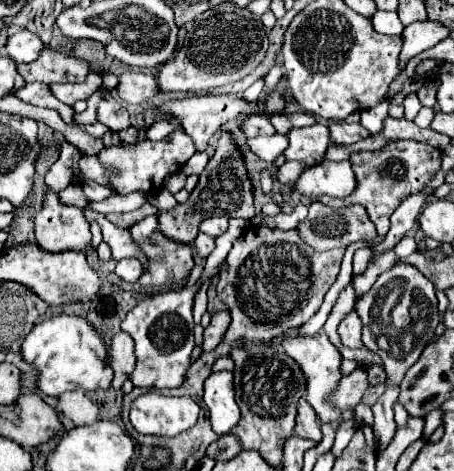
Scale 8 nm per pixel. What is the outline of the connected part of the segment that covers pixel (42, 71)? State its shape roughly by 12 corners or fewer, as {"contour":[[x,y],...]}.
{"contour":[[46,47],[24,81],[84,83],[92,63]]}

